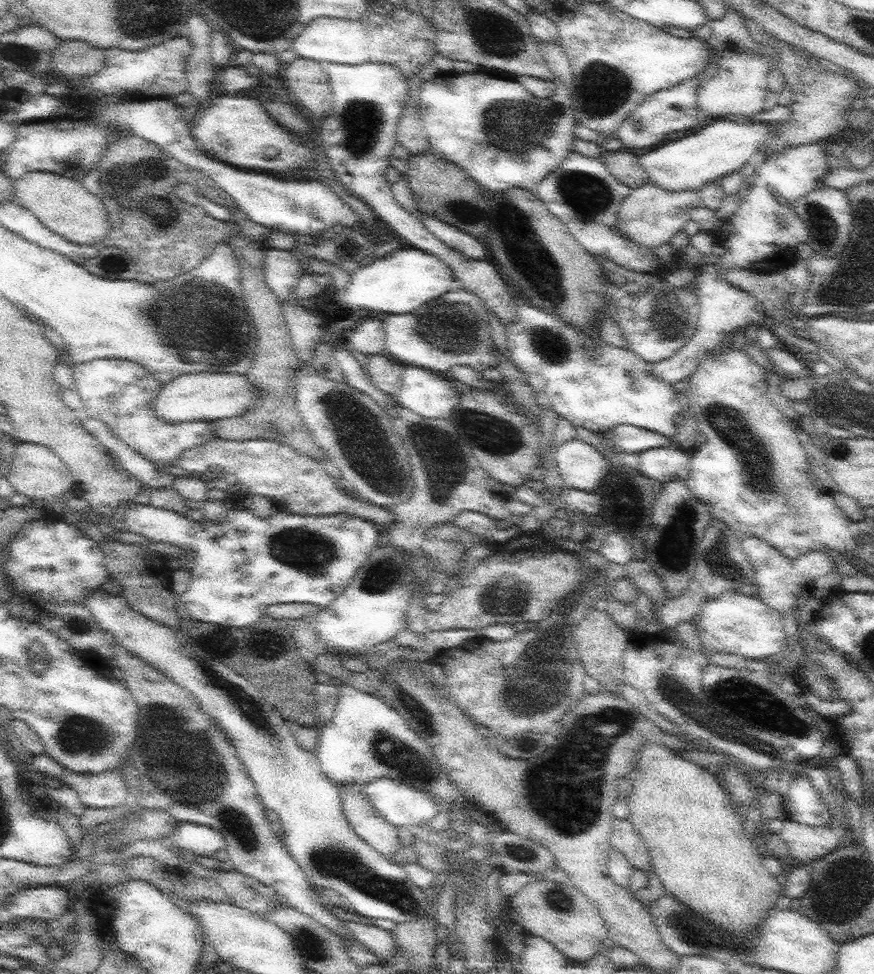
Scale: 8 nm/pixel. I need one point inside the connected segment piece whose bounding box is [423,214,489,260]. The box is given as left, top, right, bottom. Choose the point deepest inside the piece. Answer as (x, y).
(471, 246)

